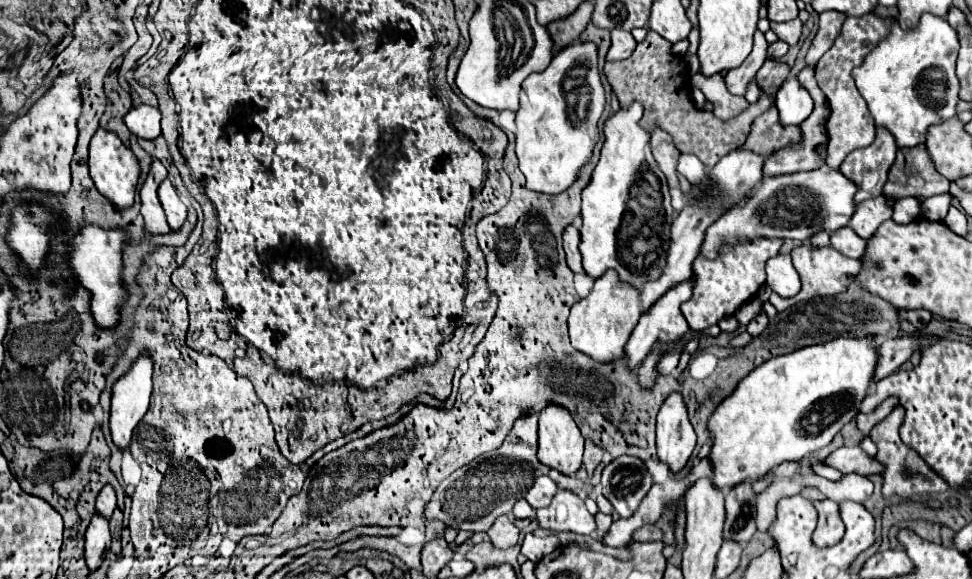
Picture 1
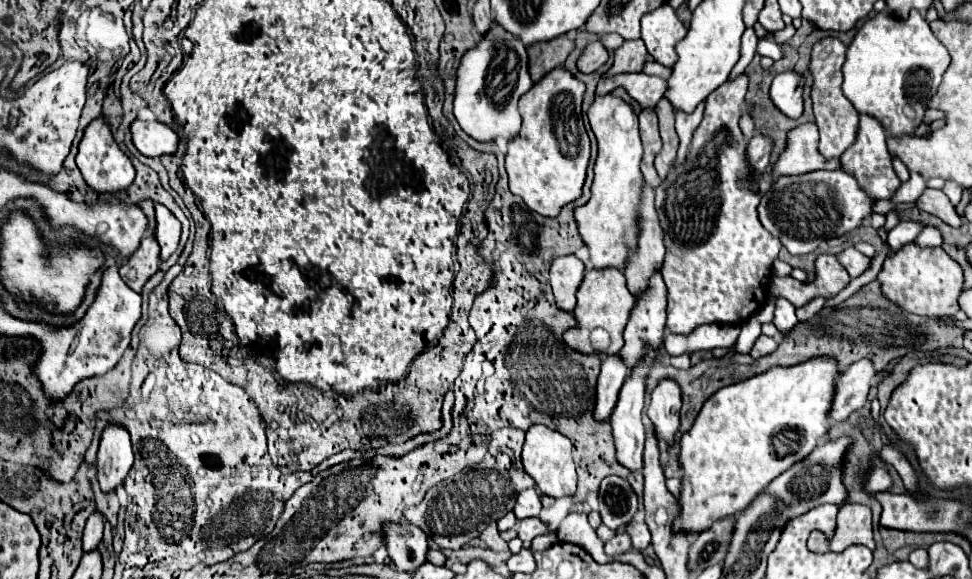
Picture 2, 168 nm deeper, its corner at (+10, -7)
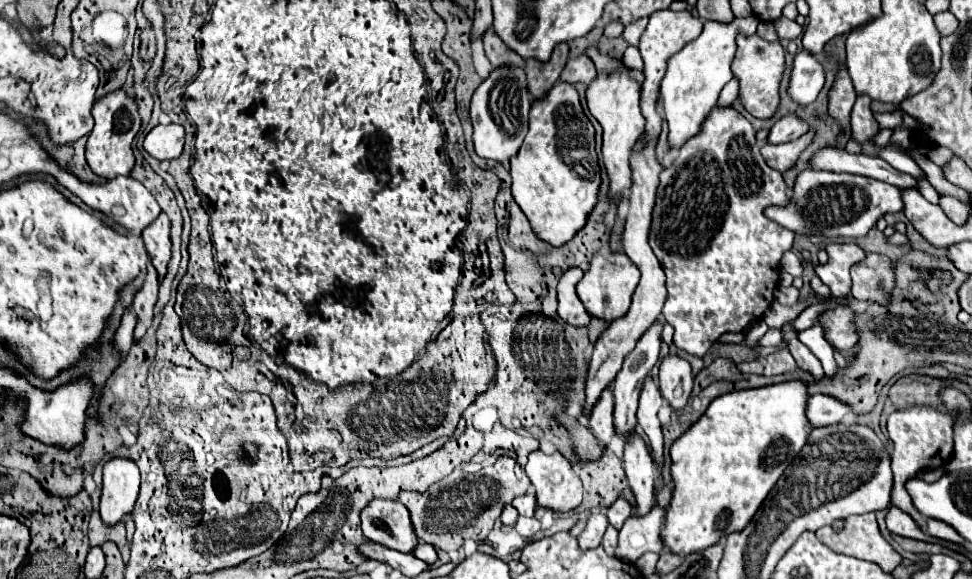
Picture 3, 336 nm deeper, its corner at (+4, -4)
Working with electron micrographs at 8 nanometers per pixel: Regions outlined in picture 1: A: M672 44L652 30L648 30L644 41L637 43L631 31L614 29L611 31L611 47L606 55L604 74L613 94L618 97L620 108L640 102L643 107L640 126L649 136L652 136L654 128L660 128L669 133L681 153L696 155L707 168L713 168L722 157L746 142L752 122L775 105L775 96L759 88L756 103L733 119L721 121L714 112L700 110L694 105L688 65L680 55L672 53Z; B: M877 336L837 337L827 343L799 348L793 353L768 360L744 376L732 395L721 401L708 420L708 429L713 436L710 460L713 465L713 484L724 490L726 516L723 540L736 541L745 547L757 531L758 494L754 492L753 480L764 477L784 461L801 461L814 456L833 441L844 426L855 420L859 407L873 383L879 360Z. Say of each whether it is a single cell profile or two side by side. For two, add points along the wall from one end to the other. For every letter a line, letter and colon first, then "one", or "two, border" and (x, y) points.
A: two, border (637, 43), (631, 54), (626, 58), (606, 62)
B: two, border (752, 480), (741, 480), (723, 489)

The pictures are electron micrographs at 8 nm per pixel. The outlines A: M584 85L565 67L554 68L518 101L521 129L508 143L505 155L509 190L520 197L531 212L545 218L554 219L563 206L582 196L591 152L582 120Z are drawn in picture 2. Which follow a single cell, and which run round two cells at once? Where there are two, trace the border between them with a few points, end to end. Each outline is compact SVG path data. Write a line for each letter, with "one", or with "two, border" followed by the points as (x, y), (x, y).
A: one

